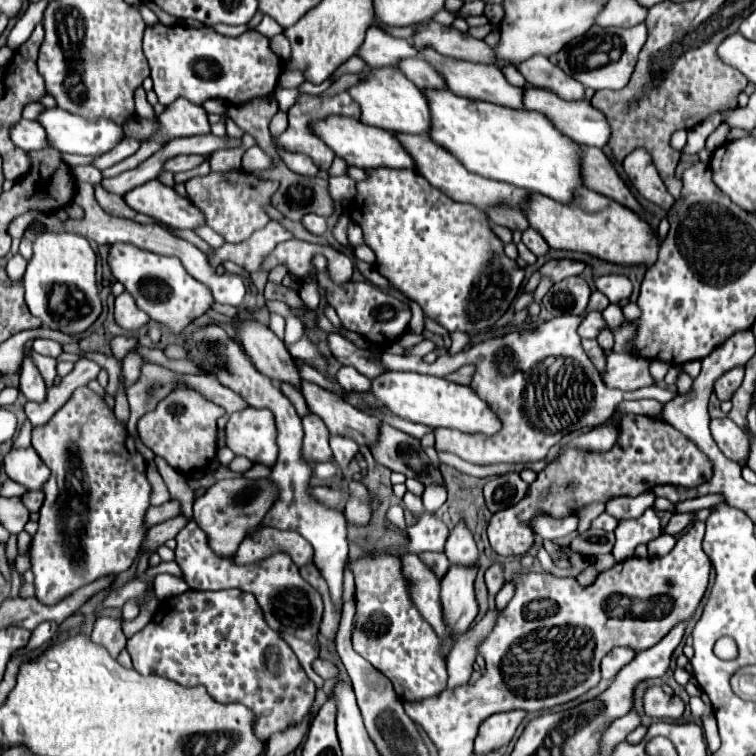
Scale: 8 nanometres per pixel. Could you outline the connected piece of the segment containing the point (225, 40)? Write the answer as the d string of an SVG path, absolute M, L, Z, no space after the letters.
M157 24L145 30L143 50L151 66L153 90L163 106L177 98L187 98L195 104L203 104L209 98L245 104L255 96L271 96L283 72L281 60L269 48L269 38L259 32L243 32L237 38L229 38L205 26L185 28Z

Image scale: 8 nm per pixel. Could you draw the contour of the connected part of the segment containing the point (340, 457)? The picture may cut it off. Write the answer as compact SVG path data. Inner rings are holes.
M329 436L329 444L333 450L333 458L335 464L339 468L347 468L349 462L355 458L355 454L359 452L359 444L355 444L355 440L347 440L347 436Z

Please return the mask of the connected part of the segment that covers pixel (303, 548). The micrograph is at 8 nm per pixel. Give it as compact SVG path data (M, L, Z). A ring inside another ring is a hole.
M261 528L251 538L245 538L239 544L237 552L233 554L233 562L239 566L247 566L265 560L277 552L287 552L299 568L313 558L313 548L297 532Z

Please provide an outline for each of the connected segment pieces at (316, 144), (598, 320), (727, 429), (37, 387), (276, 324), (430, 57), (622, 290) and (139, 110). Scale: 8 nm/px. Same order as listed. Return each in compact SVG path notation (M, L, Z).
M347 92L337 94L337 96L309 96L309 94L301 94L297 98L297 102L289 108L289 126L287 130L279 136L279 146L293 150L293 152L305 152L307 156L313 158L313 162L319 166L319 170L329 170L335 158L335 152L331 152L331 148L327 148L327 144L323 144L323 140L319 140L319 136L315 136L311 122L317 120L325 120L327 116L349 116L355 120L361 120L361 108L359 104L355 104L355 100L351 100L351 96Z
M587 312L587 316L579 324L579 336L581 338L597 338L601 328L605 328L605 320L603 320L601 312Z
M729 418L711 420L711 434L719 450L737 464L745 464L749 458L749 442L743 430Z
M31 356L23 358L23 366L21 366L21 380L19 380L19 388L25 394L27 400L35 400L35 402L43 402L45 398L45 380L41 376L41 372L37 370L37 366L33 364Z
M270 313L270 324L269 328L275 332L277 337L281 340L284 340L285 333L285 320L280 315L275 313Z
M431 48L421 50L419 54L443 74L449 90L455 92L457 96L471 98L471 100L483 100L483 102L491 102L491 104L497 104L497 106L513 108L513 110L523 110L525 108L523 106L523 88L511 86L497 66L467 62L467 60L457 60L457 58L445 58L445 56L437 54L437 52L431 52Z
M599 276L593 284L609 298L609 302L621 302L631 294L631 282L625 276Z
M139 86L139 88L135 90L135 114L137 114L137 116L143 116L143 118L155 118L153 108L151 108L151 104L149 104L147 98L145 98L143 86Z

